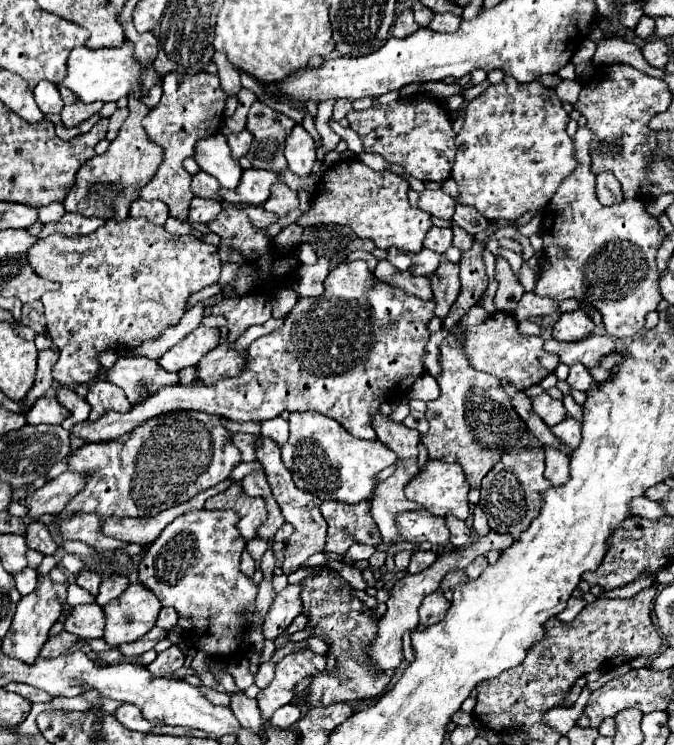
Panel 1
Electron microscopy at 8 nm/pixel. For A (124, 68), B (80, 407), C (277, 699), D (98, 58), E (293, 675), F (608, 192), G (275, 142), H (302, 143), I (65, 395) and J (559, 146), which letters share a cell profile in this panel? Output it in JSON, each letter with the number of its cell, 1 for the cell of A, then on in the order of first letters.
{"A":1,"B":2,"C":3,"D":1,"E":3,"F":4,"G":5,"H":6,"I":2,"J":7}

